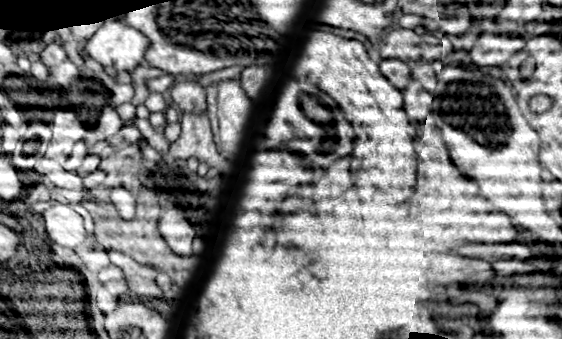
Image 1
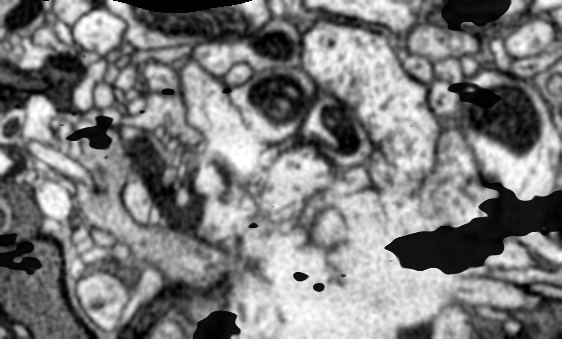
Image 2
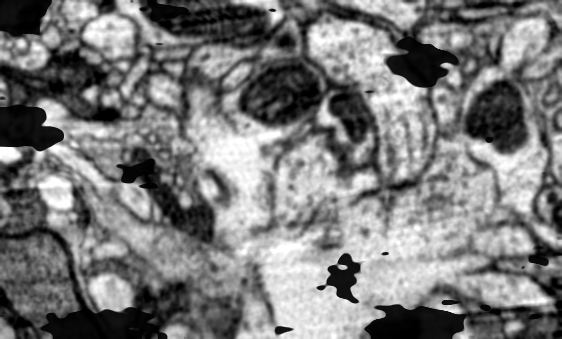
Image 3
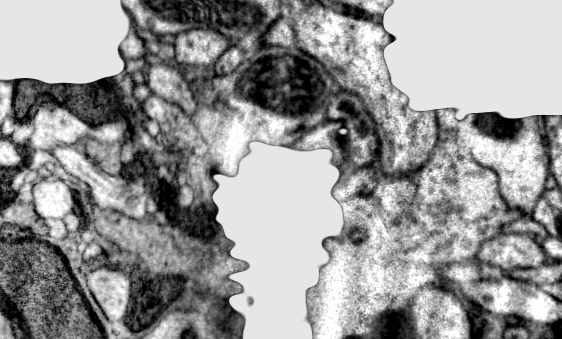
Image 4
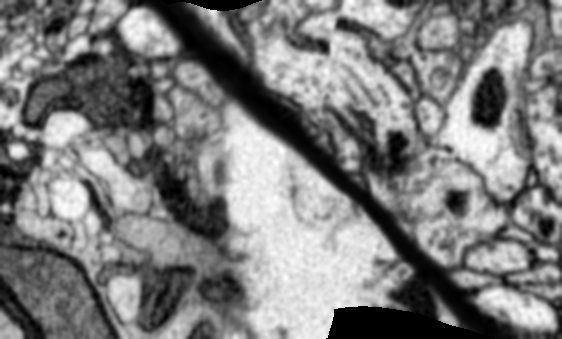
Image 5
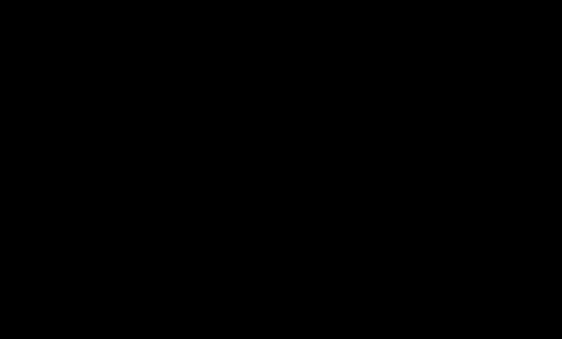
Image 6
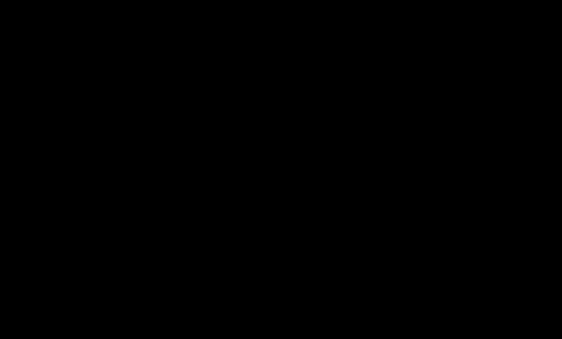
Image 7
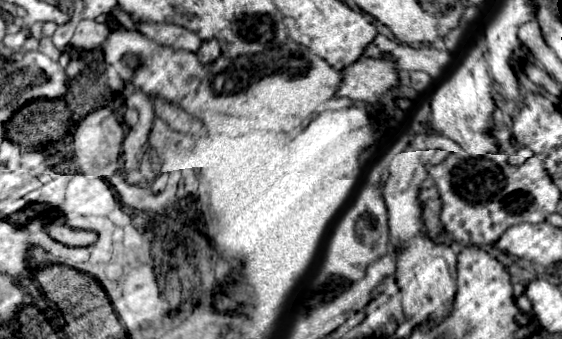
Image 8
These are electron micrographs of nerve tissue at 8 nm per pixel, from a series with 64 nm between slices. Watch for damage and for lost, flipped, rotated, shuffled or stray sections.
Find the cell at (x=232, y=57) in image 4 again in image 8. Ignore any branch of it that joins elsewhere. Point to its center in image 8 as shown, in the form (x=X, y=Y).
(x=210, y=51)

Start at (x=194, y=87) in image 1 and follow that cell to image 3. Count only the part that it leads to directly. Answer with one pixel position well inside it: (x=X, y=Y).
(x=164, y=91)

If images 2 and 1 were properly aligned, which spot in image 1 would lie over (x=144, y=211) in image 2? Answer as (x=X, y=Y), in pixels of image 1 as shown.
(x=178, y=238)

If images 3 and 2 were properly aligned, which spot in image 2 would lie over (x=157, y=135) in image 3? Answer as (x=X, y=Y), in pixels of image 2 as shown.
(x=161, y=124)

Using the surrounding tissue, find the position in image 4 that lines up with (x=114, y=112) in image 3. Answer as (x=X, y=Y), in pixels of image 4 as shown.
(x=117, y=108)

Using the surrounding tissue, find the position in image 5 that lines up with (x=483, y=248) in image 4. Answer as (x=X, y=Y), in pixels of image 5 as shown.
(x=464, y=253)

